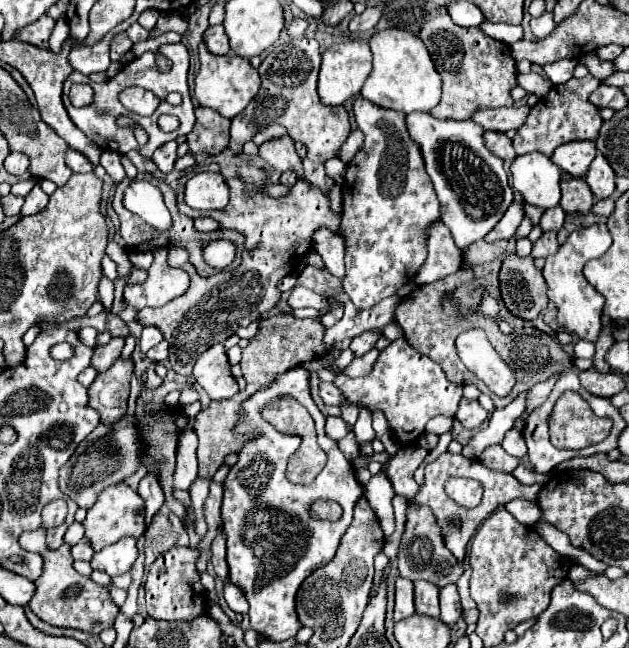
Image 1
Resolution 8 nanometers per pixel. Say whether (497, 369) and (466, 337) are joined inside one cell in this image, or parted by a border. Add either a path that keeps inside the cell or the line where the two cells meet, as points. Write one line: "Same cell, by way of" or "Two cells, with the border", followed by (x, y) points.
Same cell, by way of (481, 352)

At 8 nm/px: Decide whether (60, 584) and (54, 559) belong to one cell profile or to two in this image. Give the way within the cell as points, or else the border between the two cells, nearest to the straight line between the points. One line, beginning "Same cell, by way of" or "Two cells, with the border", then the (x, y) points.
Same cell, by way of (61, 572)

